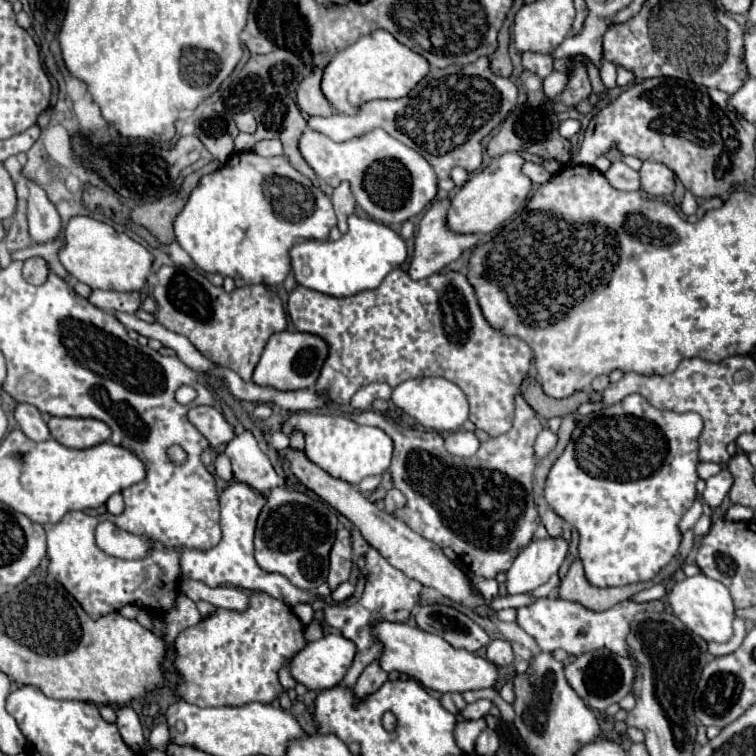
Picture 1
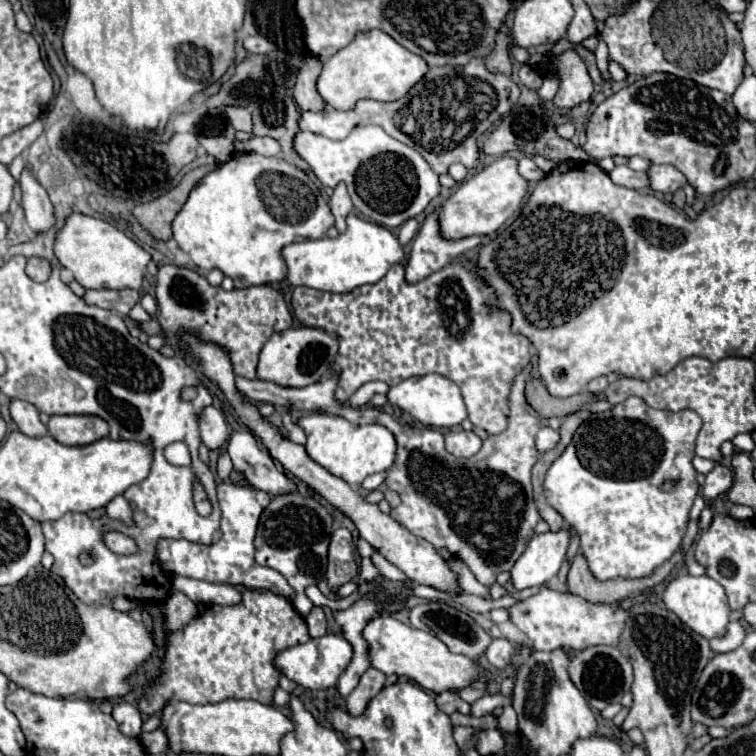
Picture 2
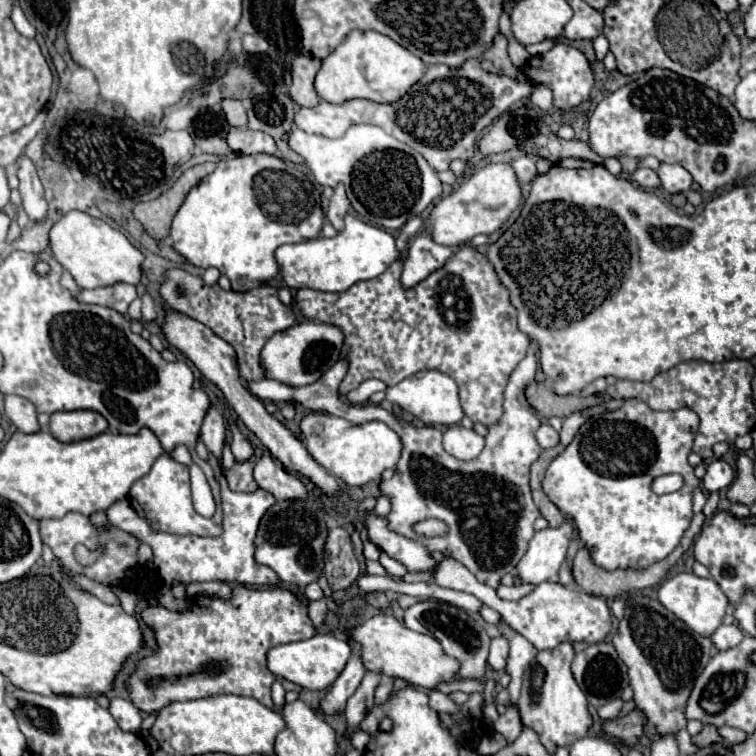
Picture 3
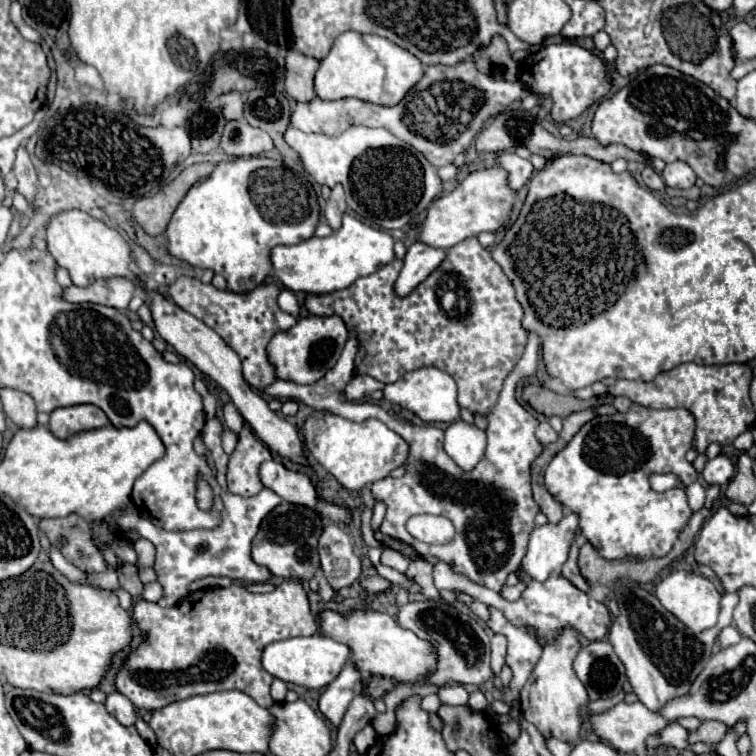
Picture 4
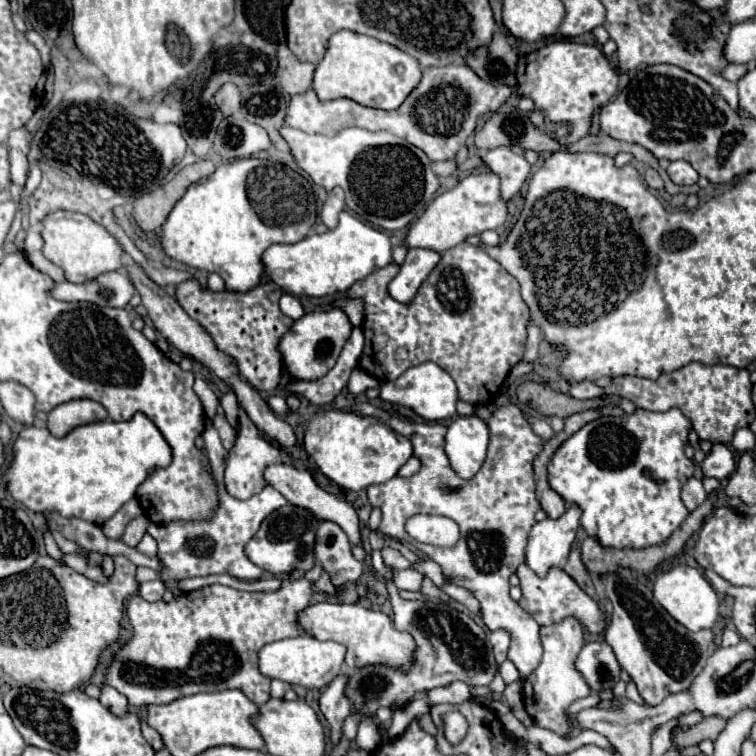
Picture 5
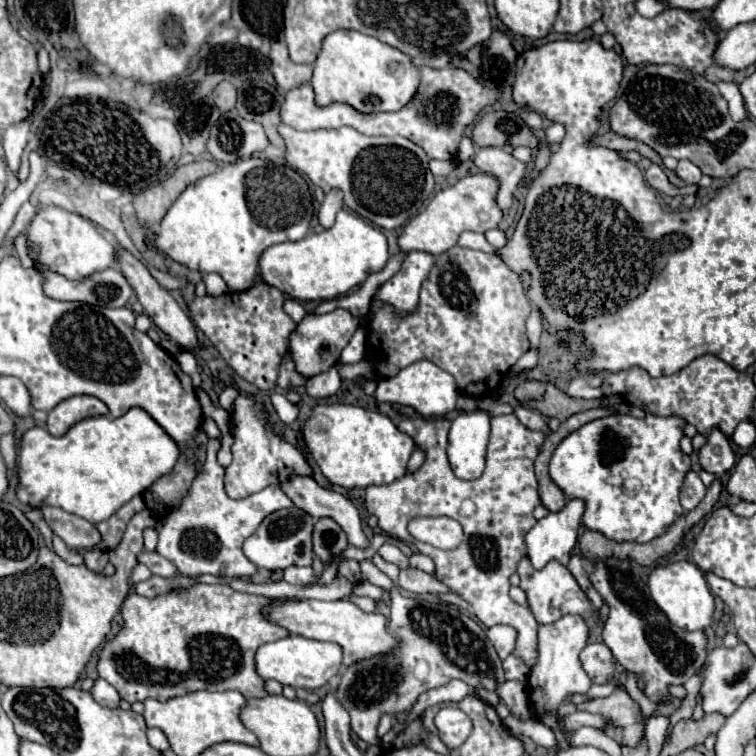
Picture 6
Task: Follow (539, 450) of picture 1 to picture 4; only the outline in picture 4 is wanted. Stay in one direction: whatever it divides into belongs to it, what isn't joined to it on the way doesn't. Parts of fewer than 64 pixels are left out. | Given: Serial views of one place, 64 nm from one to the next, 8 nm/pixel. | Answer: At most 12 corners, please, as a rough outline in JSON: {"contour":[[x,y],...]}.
{"contour":[[540,422],[536,438],[550,444],[558,438],[548,422]]}

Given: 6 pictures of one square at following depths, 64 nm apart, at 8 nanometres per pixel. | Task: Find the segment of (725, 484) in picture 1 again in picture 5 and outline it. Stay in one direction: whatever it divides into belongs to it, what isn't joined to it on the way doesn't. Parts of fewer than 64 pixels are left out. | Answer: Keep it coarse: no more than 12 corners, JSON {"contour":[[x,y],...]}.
{"contour":[[712,444],[700,468],[724,480],[734,472],[726,444]]}

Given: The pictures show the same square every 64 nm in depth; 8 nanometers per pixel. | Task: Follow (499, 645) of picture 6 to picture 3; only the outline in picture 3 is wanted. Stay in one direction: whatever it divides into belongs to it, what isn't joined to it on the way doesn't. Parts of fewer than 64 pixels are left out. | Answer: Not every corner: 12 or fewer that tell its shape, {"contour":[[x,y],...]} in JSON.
{"contour":[[498,638],[490,643],[488,664],[500,672],[506,666],[508,648],[498,648]]}

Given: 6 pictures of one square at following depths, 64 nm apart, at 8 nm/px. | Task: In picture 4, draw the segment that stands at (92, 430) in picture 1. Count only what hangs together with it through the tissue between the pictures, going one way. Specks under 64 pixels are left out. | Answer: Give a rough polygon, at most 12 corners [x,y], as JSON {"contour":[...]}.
{"contour":[[94,404],[56,408],[50,432],[68,438],[102,428],[108,416]]}

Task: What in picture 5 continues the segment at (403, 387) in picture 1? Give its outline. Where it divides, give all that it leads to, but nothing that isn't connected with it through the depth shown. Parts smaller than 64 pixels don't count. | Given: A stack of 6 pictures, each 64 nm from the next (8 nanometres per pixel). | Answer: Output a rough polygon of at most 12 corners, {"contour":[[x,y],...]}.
{"contour":[[422,362],[382,382],[380,400],[424,420],[456,414],[456,382]]}

